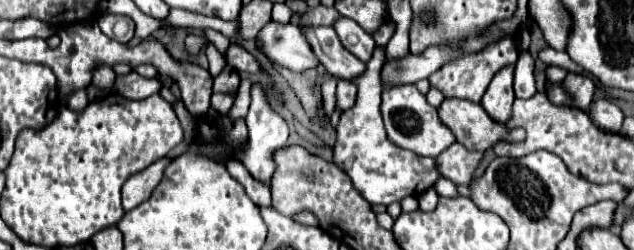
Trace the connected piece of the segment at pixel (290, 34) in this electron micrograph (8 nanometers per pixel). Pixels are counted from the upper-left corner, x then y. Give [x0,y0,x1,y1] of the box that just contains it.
[256,22,320,72]

